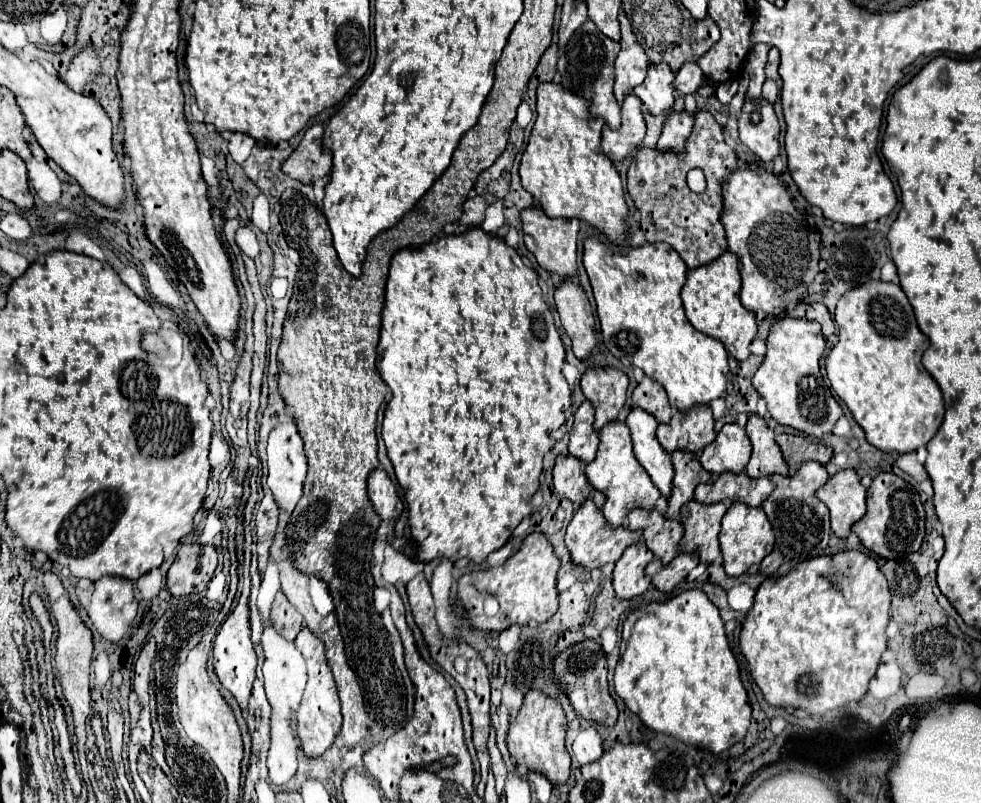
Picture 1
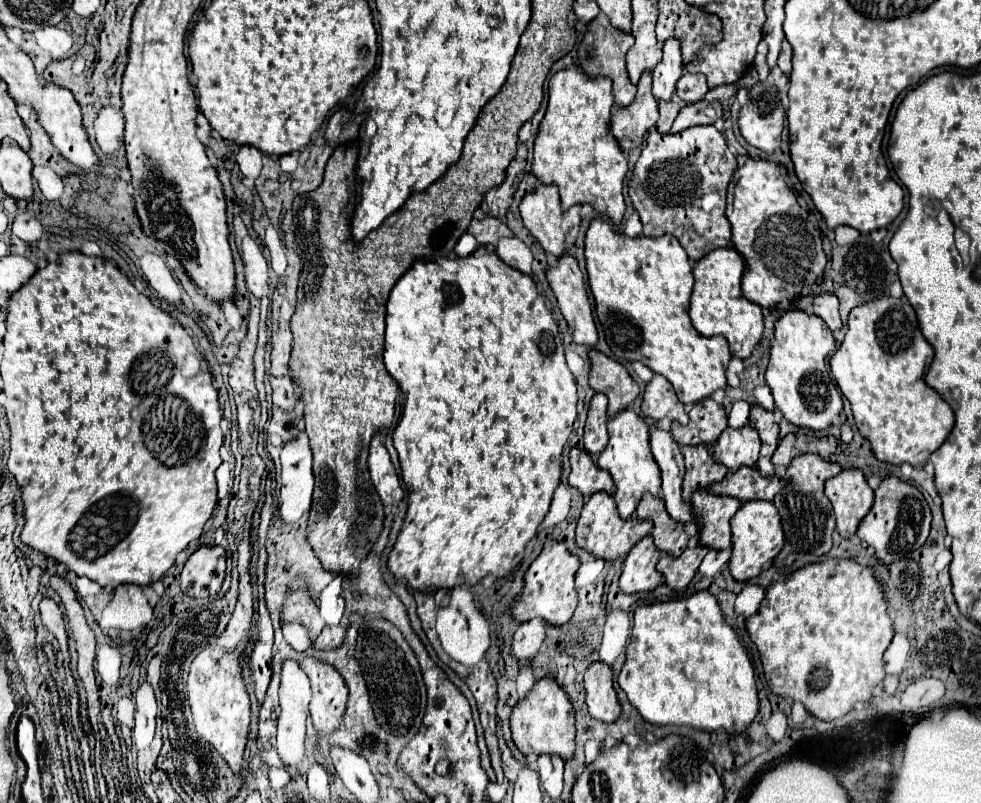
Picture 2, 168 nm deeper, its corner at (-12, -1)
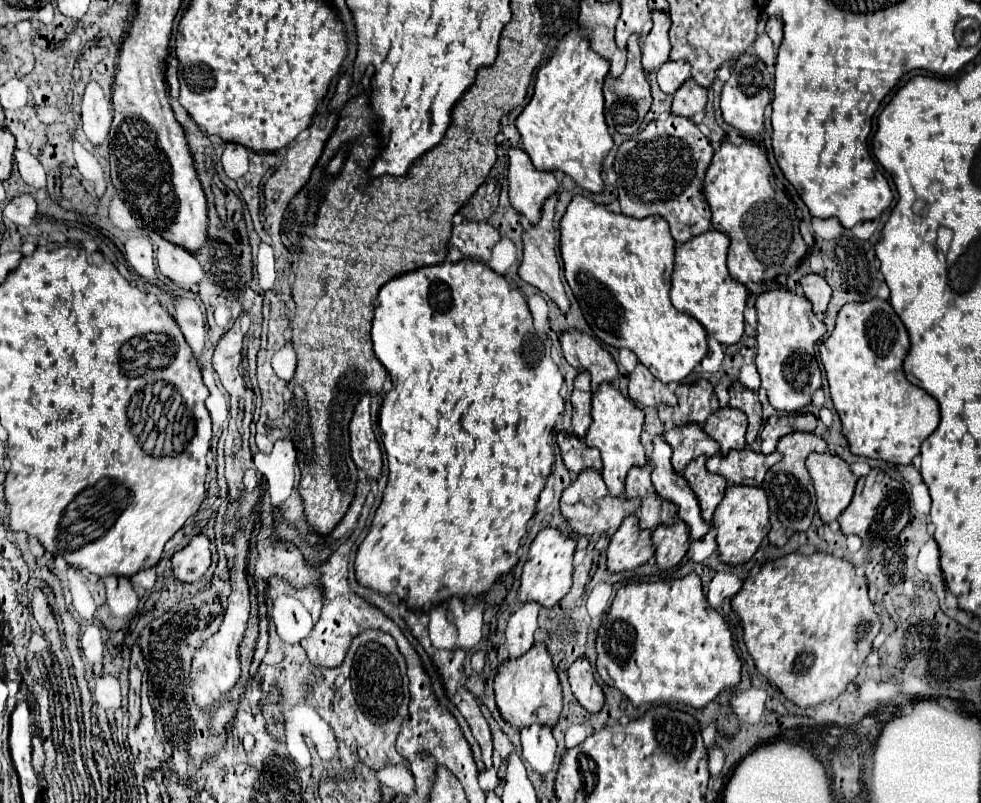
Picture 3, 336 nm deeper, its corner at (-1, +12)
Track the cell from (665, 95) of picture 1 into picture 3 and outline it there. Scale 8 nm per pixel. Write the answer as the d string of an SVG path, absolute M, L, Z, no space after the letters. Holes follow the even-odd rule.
M653 12L653 30L645 40L641 40L645 72L657 70L661 64L669 60L669 52L671 52L669 28L671 28L669 16L665 12Z

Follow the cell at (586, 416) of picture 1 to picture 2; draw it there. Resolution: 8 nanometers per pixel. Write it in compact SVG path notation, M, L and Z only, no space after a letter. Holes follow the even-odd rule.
M596 393L590 401L588 419L584 427L584 447L592 457L598 457L606 443L608 443L608 431L606 431L606 397L604 393Z

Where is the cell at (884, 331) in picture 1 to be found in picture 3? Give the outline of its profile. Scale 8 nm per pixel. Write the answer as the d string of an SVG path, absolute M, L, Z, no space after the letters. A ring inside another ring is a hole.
M889 300L845 304L833 334L819 346L831 398L843 422L843 434L857 456L911 464L921 442L939 426L939 404L923 388L907 382L903 360L909 352L909 334Z

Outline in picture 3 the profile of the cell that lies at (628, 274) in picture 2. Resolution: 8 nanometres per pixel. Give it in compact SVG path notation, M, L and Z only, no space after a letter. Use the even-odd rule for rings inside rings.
M575 196L561 220L561 258L565 264L565 278L595 336L609 346L633 350L639 362L663 384L681 384L707 356L709 344L703 324L693 316L679 312L669 298L675 240L669 232L669 224L661 216L637 220L623 214L611 214L605 206L595 204L585 196Z

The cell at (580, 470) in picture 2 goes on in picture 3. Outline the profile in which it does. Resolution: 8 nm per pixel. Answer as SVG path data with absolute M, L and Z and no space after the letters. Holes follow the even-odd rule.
M569 436L561 442L561 456L563 456L563 464L573 474L579 474L581 470L589 470L589 468L601 472L603 468L597 448L589 448L577 436Z

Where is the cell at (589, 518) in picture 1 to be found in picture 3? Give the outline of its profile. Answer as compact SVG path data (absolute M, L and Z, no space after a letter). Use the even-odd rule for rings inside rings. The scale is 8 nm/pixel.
M583 470L577 476L577 480L569 488L565 488L561 496L561 512L575 534L593 536L593 534L615 532L621 526L621 522L631 514L625 510L625 502L627 502L625 496L617 496L617 498L605 498L605 496L609 496L607 486L601 474L595 470Z

